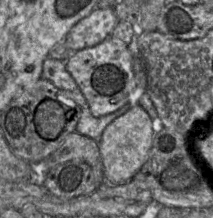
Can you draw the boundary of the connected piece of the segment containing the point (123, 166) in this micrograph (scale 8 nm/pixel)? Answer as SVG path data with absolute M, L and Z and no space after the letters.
M139 105L113 120L104 129L99 141L104 183L120 185L132 180L148 159L154 135L152 119Z

